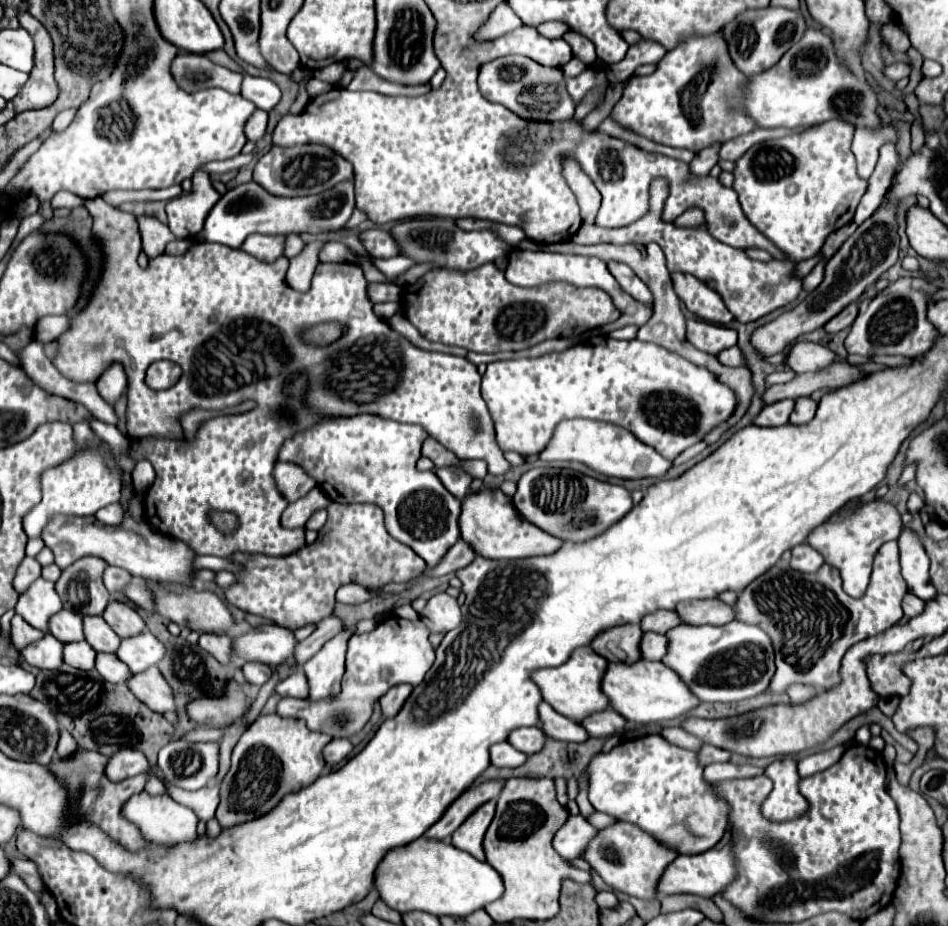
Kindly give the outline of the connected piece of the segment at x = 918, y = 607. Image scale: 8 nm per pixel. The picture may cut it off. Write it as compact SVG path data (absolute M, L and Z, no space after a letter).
M908 593L906 597L904 597L904 615L908 615L908 617L916 617L918 613L922 613L924 611L924 607L926 607L926 603L922 601L922 599L918 599L916 595L912 595L912 593Z

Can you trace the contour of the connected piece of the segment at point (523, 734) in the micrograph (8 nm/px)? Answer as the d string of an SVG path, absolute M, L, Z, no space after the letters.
M520 727L520 729L514 729L508 737L508 741L520 749L522 753L526 755L532 755L532 753L540 753L540 749L544 749L544 743L546 743L546 733L538 727Z

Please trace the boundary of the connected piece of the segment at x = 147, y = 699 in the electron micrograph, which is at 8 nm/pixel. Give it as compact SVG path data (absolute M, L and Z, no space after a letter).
M150 667L150 669L146 669L138 675L132 675L128 679L128 687L152 711L156 711L156 713L166 713L166 711L176 713L172 687L168 685L168 681L164 681L158 667Z

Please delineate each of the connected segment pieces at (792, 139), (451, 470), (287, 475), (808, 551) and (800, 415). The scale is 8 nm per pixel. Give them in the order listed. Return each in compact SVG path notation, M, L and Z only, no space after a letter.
M832 119L818 127L810 127L802 133L752 145L736 161L732 187L738 193L744 215L766 239L774 243L776 249L780 249L792 261L814 257L832 231L852 221L862 195L868 191L868 181L858 175L856 157L850 151L852 135L854 127L850 123Z
M442 467L442 469L436 469L436 475L440 477L440 481L446 485L446 489L456 495L456 499L464 499L468 495L468 489L470 489L470 475L466 475L462 469L456 469L456 467Z
M278 461L274 475L280 493L284 493L288 501L296 501L298 497L304 497L310 489L316 487L316 481L308 477L308 473L304 473L304 467L298 467L296 463Z
M796 545L792 549L792 559L790 559L790 567L802 573L816 573L816 569L820 569L820 565L824 565L824 557L812 549L810 545Z
M808 397L796 399L796 407L794 407L792 415L790 415L790 423L792 425L804 425L804 423L812 421L814 415L816 415L816 409L818 409L816 401L812 401Z

